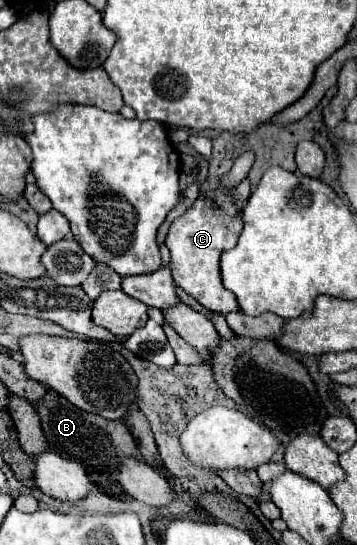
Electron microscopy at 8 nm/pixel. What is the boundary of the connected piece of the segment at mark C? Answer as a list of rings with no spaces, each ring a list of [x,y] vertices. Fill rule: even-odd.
[[[208,191],[200,193],[196,203],[176,221],[172,221],[166,235],[174,283],[184,289],[190,297],[194,297],[204,309],[220,315],[228,315],[240,309],[236,295],[224,289],[220,279],[220,255],[238,243],[240,231],[242,207],[238,207],[230,197],[220,191]]]

